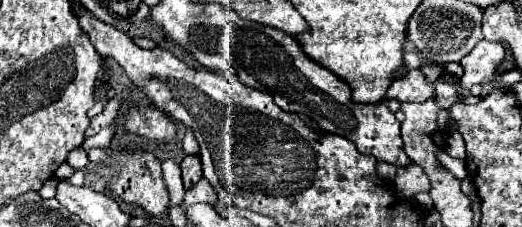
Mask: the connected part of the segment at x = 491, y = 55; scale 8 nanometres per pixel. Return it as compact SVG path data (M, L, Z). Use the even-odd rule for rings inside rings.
M480 40L476 48L460 62L464 66L464 76L460 86L468 92L474 84L492 82L498 76L498 66L504 60L504 46L500 42Z

